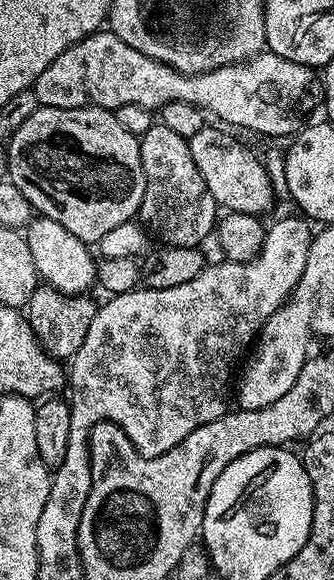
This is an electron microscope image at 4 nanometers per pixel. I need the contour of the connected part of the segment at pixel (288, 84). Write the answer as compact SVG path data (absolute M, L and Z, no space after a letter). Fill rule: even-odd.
M100 29L65 49L65 53L35 79L33 90L41 107L57 109L141 105L155 113L169 105L169 101L189 101L189 105L203 108L208 116L216 115L218 122L228 128L244 127L259 135L291 137L301 127L295 110L311 87L311 75L312 68L277 57L277 53L266 49L242 63L230 63L200 75L186 75L168 63L137 53L133 45L125 45L110 29Z

